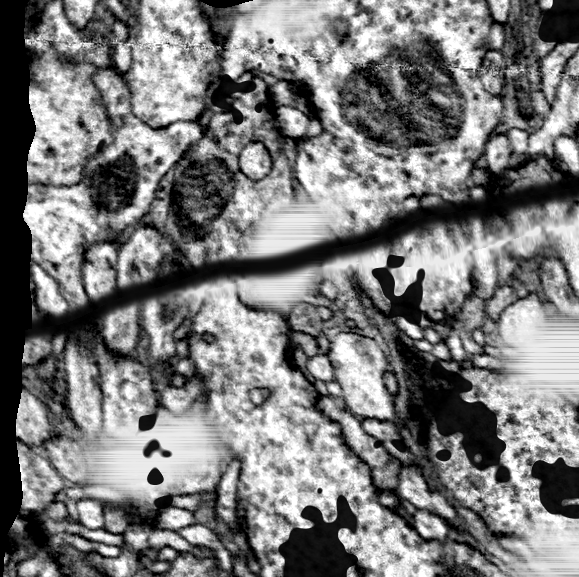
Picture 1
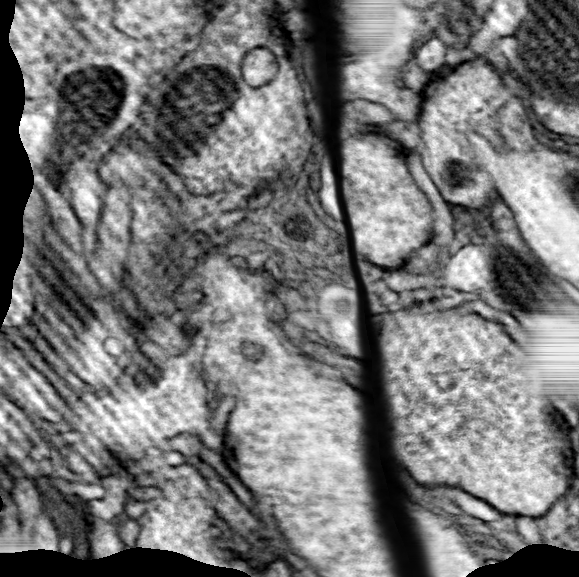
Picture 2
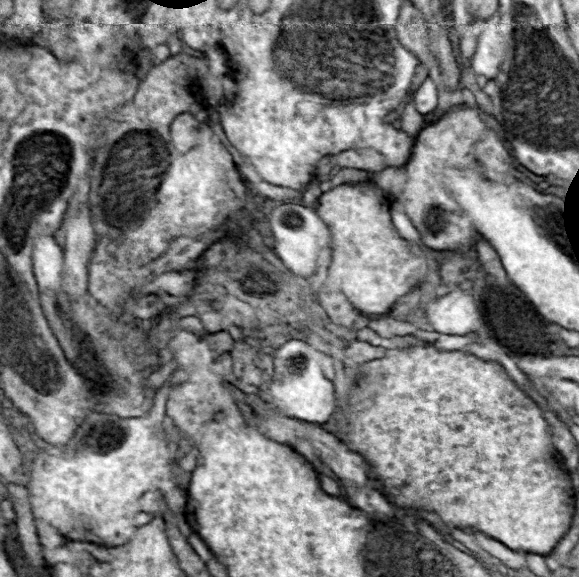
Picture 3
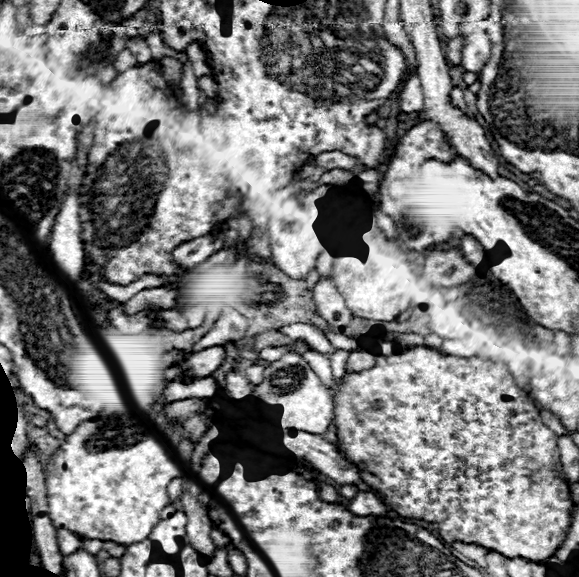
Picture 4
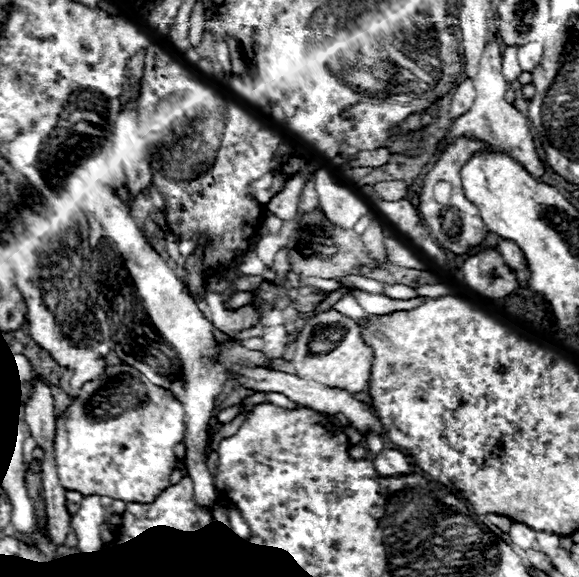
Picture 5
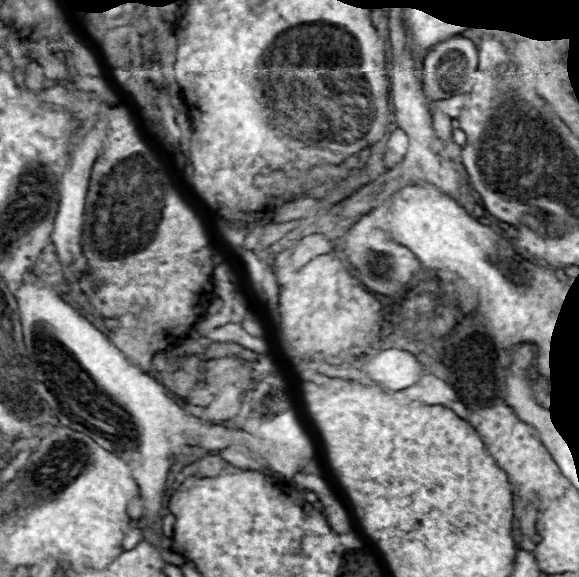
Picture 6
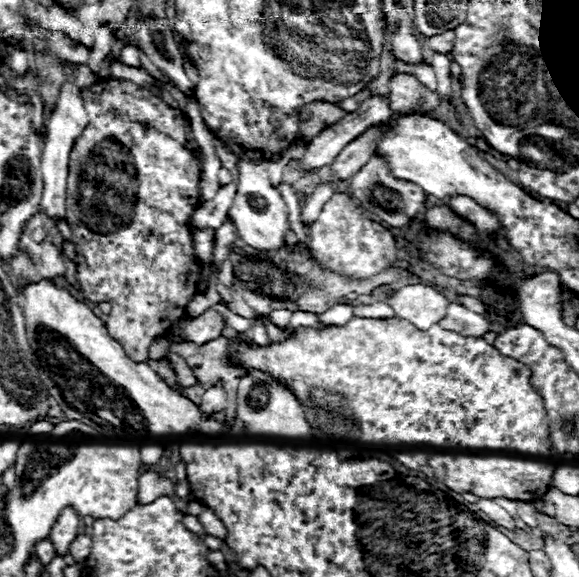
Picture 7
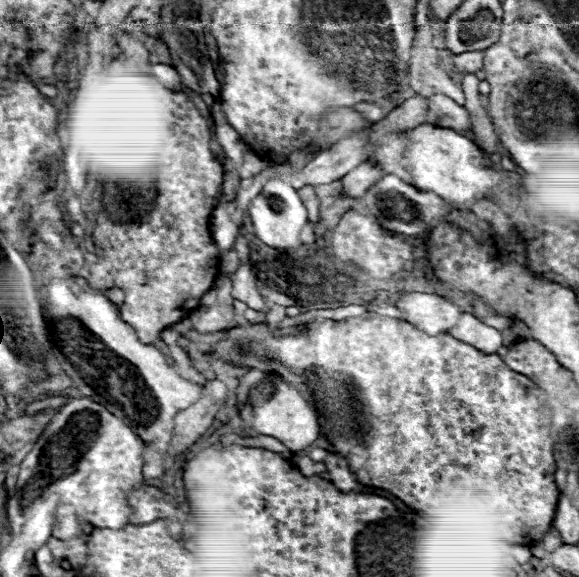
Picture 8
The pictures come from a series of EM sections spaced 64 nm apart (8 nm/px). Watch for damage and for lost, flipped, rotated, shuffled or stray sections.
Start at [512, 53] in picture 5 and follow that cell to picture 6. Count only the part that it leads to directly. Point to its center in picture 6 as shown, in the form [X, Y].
[443, 126]

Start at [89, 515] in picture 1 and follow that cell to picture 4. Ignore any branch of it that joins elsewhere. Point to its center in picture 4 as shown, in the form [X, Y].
[68, 541]

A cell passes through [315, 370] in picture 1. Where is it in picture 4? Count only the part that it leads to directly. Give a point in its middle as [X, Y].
[240, 388]

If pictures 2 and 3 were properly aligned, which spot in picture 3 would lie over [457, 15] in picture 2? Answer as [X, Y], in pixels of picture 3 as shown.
[447, 58]

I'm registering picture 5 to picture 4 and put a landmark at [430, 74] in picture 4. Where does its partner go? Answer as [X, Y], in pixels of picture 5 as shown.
[486, 75]

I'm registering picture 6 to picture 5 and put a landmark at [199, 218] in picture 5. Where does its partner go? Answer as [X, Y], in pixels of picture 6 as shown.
[138, 294]

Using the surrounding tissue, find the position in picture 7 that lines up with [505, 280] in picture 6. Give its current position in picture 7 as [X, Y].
[516, 214]

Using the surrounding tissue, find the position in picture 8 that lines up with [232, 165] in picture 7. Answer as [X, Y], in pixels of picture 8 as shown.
[255, 168]

